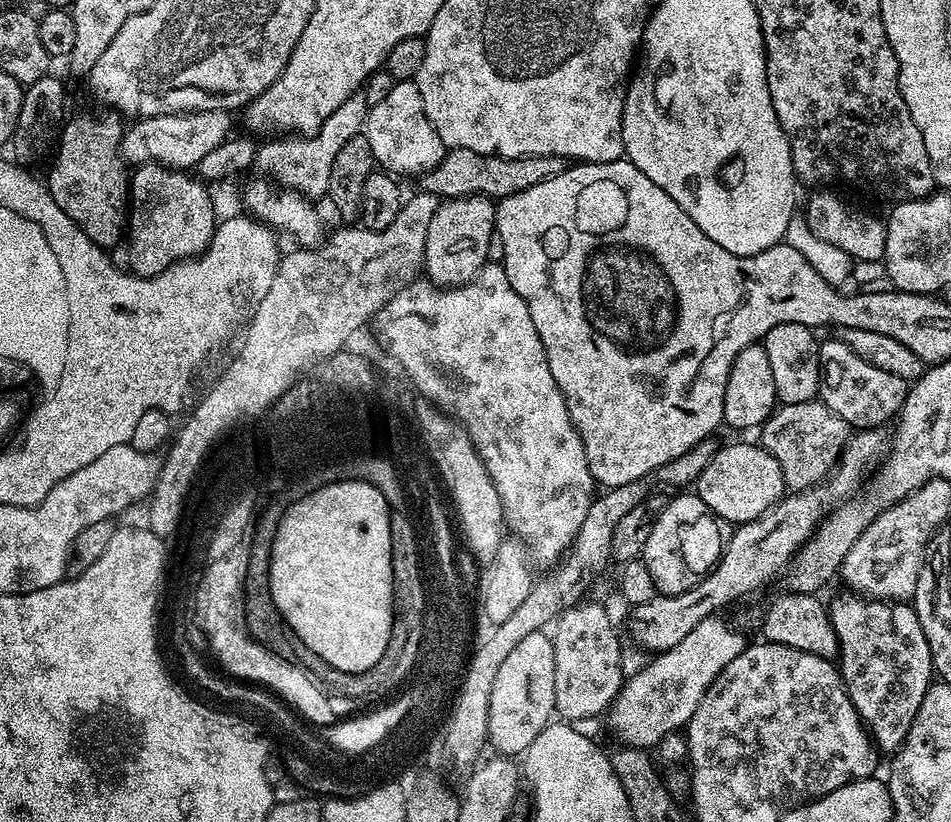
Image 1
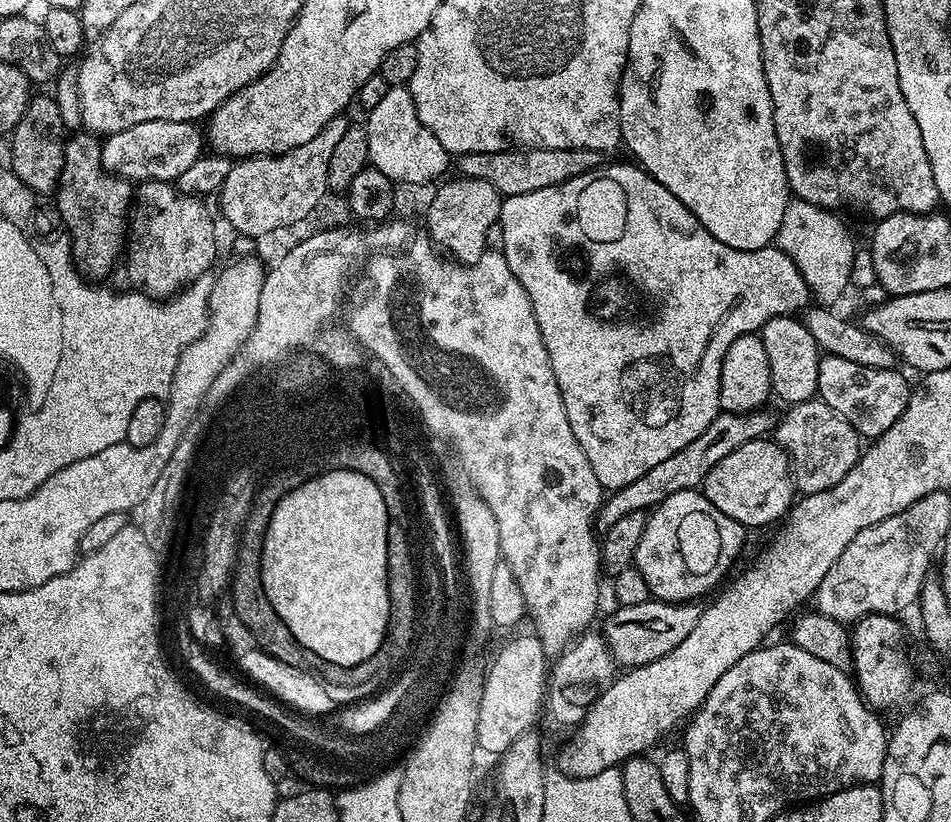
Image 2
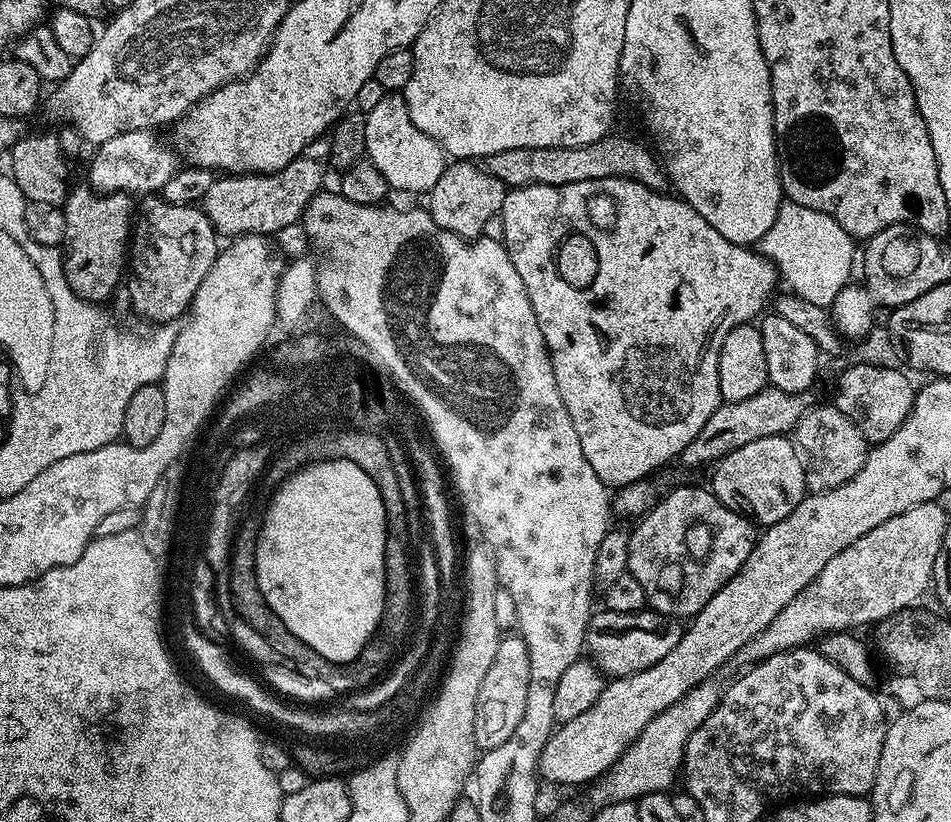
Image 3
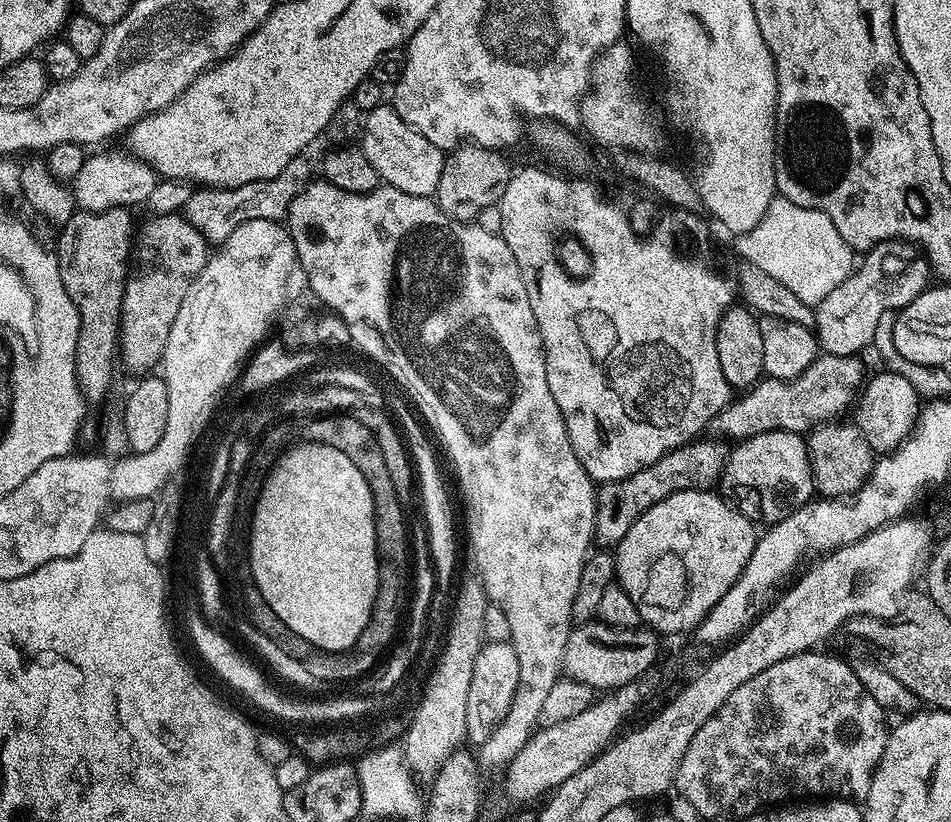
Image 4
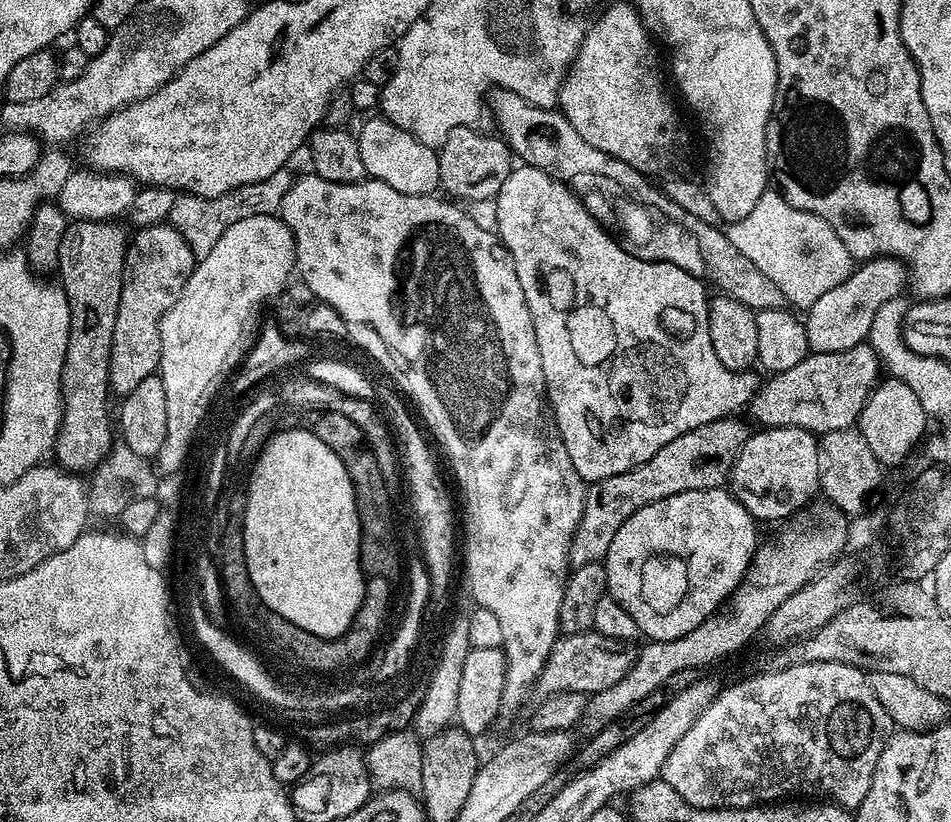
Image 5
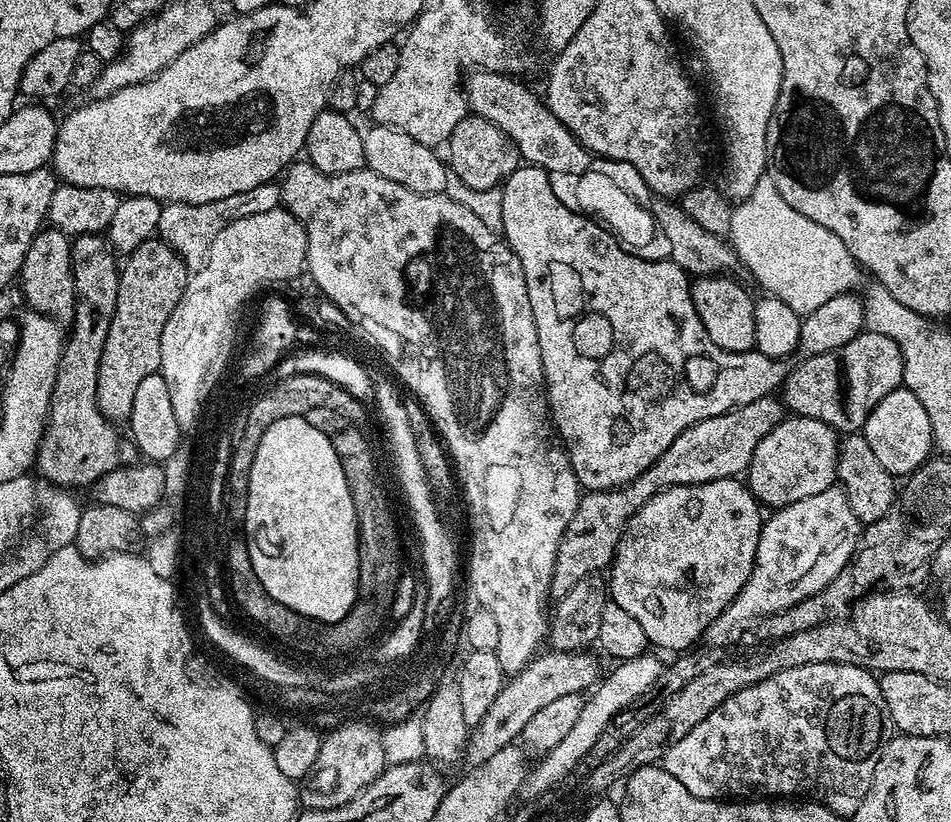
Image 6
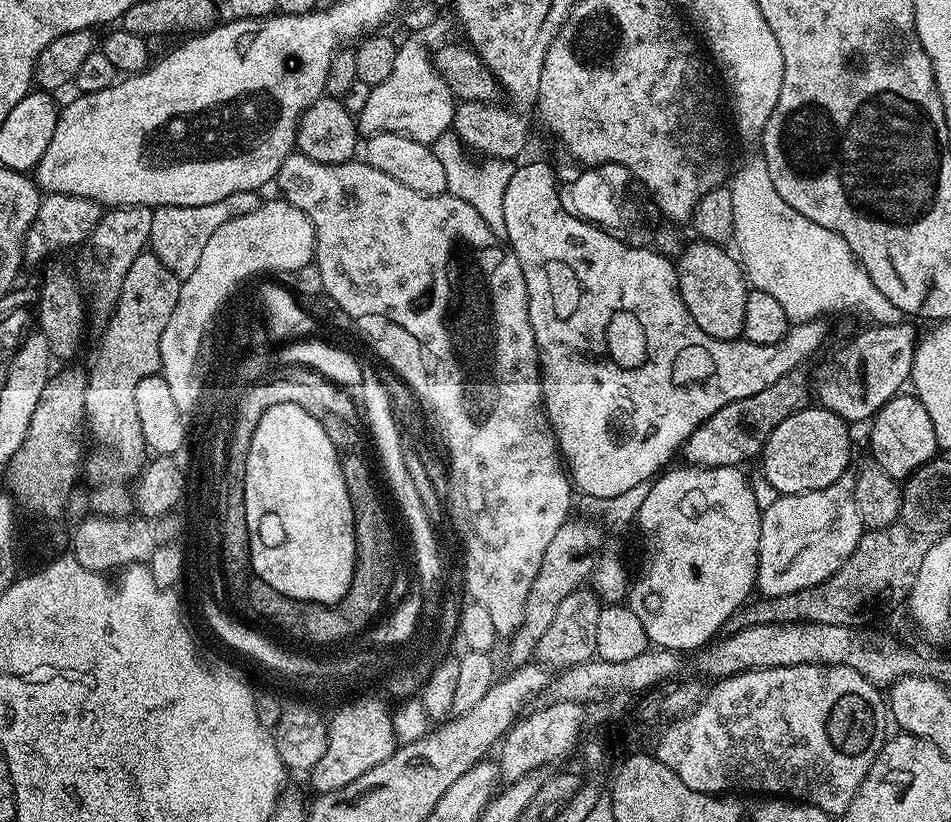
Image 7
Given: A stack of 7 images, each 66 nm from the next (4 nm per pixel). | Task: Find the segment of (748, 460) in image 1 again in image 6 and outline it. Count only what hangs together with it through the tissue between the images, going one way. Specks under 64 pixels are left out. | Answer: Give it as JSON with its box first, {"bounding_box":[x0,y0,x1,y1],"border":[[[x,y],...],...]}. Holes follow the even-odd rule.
{"bounding_box":[746,414,840,510],"border":[[[795,414],[789,415],[781,420],[762,442],[758,442],[758,448],[748,463],[746,473],[746,483],[761,505],[775,510],[785,507],[788,503],[797,502],[798,499],[807,498],[812,494],[819,494],[822,490],[835,485],[838,477],[836,474],[836,464],[840,460],[840,441],[835,428],[831,428],[826,422],[818,422],[818,418],[806,418]]]}

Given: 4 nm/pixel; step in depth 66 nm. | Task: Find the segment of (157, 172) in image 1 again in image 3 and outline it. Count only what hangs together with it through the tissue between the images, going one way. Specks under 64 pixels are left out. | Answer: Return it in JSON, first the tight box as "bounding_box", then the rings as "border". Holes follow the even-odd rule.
{"bounding_box":[126,194,218,325],"border":[[[148,194],[141,200],[144,201],[141,204],[139,201],[130,237],[130,263],[126,268],[128,296],[141,321],[153,325],[176,322],[189,311],[202,278],[214,266],[218,233],[203,207],[171,204],[160,194]]]}

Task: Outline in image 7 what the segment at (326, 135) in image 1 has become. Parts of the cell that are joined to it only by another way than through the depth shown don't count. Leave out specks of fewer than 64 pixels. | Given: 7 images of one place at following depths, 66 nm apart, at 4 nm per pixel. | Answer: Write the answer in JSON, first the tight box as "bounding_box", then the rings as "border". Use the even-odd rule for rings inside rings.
{"bounding_box":[148,191,262,278],"border":[[[259,191],[235,192],[222,198],[222,202],[210,202],[210,206],[166,206],[155,209],[150,222],[148,248],[155,256],[162,258],[162,264],[175,276],[186,278],[194,274],[198,261],[202,259],[202,250],[206,250],[206,242],[210,242],[214,230],[242,214],[250,214],[250,210],[262,203],[260,195]]]}

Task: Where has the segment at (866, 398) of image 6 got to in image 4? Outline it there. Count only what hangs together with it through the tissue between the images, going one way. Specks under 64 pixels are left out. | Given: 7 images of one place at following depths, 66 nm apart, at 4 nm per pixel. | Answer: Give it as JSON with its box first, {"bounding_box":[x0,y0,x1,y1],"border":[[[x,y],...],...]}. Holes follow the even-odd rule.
{"bounding_box":[707,354,866,442],"border":[[[827,354],[817,355],[814,362],[810,362],[810,366],[806,366],[806,370],[802,370],[802,374],[798,374],[798,378],[793,380],[773,380],[771,378],[762,378],[751,388],[747,389],[743,394],[737,395],[735,398],[728,401],[727,406],[715,416],[712,421],[709,422],[707,431],[711,433],[713,437],[723,438],[728,442],[739,442],[741,440],[749,440],[754,438],[758,434],[766,434],[767,432],[799,432],[801,434],[807,433],[809,430],[816,427],[817,424],[827,424],[835,421],[844,411],[853,407],[854,401],[857,399],[858,393],[861,391],[862,385],[865,383],[866,375],[864,376],[864,364],[860,361],[859,355],[854,356],[830,356]]]}

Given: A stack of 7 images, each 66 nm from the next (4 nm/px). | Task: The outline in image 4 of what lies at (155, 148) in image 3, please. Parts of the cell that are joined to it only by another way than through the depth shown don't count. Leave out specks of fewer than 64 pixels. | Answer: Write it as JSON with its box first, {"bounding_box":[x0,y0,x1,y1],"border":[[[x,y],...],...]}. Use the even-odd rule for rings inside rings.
{"bounding_box":[70,150,158,212],"border":[[[96,150],[93,154],[85,155],[82,166],[76,171],[76,177],[70,181],[70,189],[75,200],[75,207],[86,212],[101,212],[110,208],[121,208],[123,206],[133,206],[132,204],[143,205],[150,198],[150,194],[154,191],[158,179],[156,169],[149,166],[145,160],[139,156],[133,156],[131,151],[124,152],[100,152],[104,150]]]}

